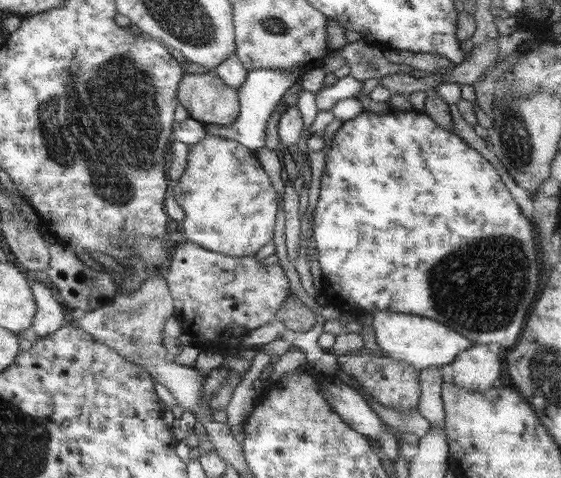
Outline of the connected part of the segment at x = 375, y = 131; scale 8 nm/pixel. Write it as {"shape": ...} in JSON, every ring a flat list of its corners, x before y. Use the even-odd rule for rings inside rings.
{"shape":[[397,110,397,113,364,111,355,119,343,121,331,139,331,147,327,149,325,159,321,194,313,213,312,229,316,246,315,256,322,271,322,292,329,304,337,307,341,313,387,311,435,319,447,324,447,327,454,328,455,331,462,332,474,343,486,345,499,343,503,351,513,348,527,319,527,315,517,315,517,313,529,313,531,301,535,301,539,293,541,263,537,253,535,225,527,217,523,217,519,205,513,201,511,193,503,185,495,167,457,134,435,123,431,116,423,114,423,111,411,113,411,110]]}

